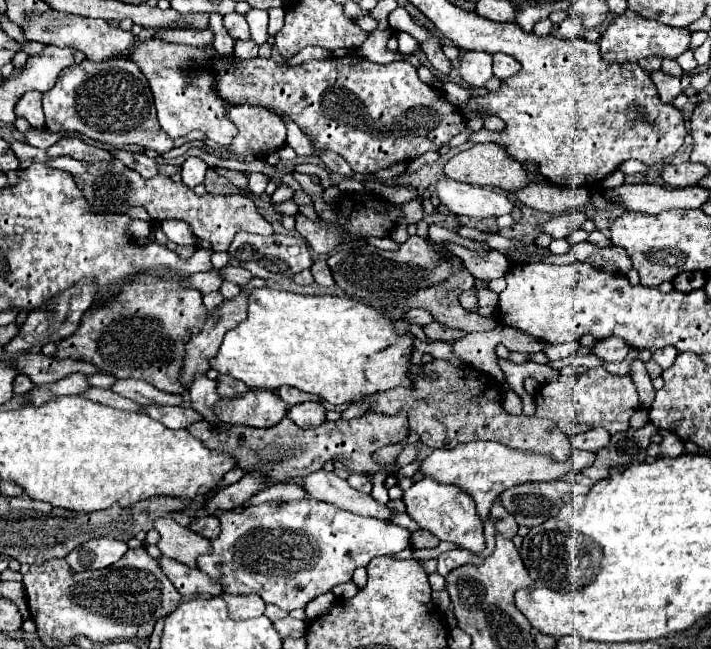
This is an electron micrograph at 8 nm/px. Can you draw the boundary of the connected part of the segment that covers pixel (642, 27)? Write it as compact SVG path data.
M625 11L617 15L611 25L605 29L599 47L601 47L601 57L605 63L637 63L639 59L647 57L661 57L661 59L677 59L683 51L687 51L691 45L691 31L689 27L669 27L653 19L645 19L639 13Z

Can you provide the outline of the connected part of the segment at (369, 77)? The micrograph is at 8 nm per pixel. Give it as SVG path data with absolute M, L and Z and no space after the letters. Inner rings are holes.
M215 53L211 57L211 67L215 75L215 93L223 101L231 105L261 105L279 117L291 119L309 137L315 151L335 151L351 165L355 173L363 175L389 169L395 163L409 163L427 151L439 151L441 145L449 143L467 127L461 111L443 97L443 91L425 85L417 77L417 69L405 61L377 65L357 55L345 55L309 61L291 69L285 63L277 63L273 59L239 59Z

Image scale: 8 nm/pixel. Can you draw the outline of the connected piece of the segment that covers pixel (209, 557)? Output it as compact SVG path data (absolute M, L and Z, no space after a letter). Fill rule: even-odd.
M309 497L287 503L249 505L241 513L223 511L217 515L217 519L221 521L221 533L219 537L209 539L211 551L197 559L197 569L211 581L219 583L225 593L259 593L265 603L275 603L285 611L305 609L305 605L317 595L331 591L335 585L351 581L353 571L357 567L367 567L373 557L395 555L407 549L411 535L399 525L385 523L375 517L355 515Z

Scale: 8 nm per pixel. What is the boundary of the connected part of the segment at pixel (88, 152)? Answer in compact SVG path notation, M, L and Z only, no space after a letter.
M59 139L55 145L51 145L47 149L47 153L51 157L55 155L69 155L73 159L79 159L79 161L85 161L85 163L93 163L93 161L103 161L103 159L111 159L113 155L105 149L99 149L99 147L93 147L81 139Z

